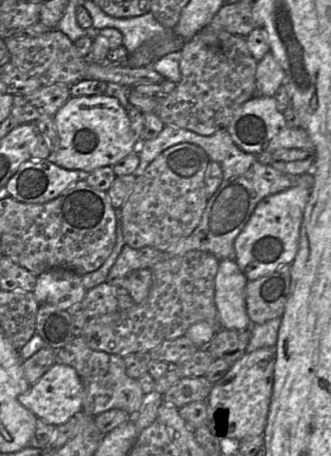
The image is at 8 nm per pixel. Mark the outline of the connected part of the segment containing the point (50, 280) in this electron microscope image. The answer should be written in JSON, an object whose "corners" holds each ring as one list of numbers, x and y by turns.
{"corners":[[53,268,37,276,32,293,39,304,52,304,61,310,71,311,81,303,86,292,80,275,68,269]]}

